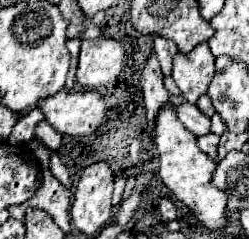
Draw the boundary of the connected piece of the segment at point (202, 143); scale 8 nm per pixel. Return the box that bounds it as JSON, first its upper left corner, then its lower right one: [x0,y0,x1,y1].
[198,134,220,158]

